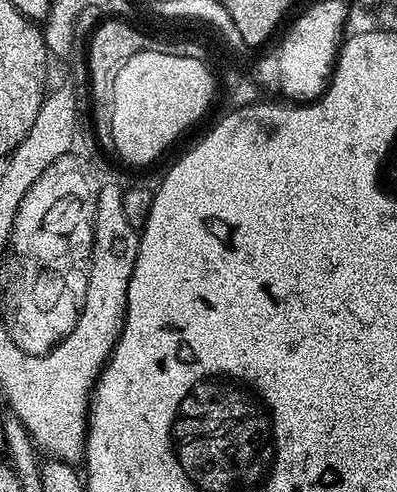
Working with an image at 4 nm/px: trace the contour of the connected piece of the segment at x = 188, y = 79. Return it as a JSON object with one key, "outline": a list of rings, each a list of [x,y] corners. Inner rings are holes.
{"outline":[[[147,47],[135,53],[118,71],[114,79],[114,115],[112,116],[111,148],[120,152],[124,161],[132,165],[148,165],[179,133],[184,133],[204,112],[212,101],[212,73],[203,61],[182,55],[163,54]]]}

